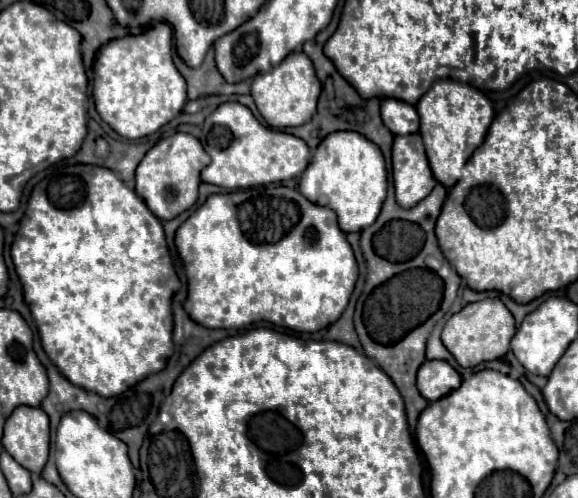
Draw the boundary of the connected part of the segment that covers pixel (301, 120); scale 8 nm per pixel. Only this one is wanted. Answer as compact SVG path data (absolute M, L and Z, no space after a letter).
M302 52L288 54L288 58L284 58L284 62L280 62L274 70L266 74L258 74L252 80L252 98L256 102L256 108L272 128L306 124L316 112L320 90L322 86L320 86L320 80L316 78L314 66L310 58Z

